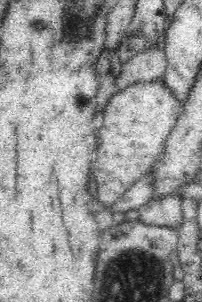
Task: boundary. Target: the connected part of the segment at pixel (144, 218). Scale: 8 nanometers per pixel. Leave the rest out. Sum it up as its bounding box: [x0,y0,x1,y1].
[138,195,183,228]

